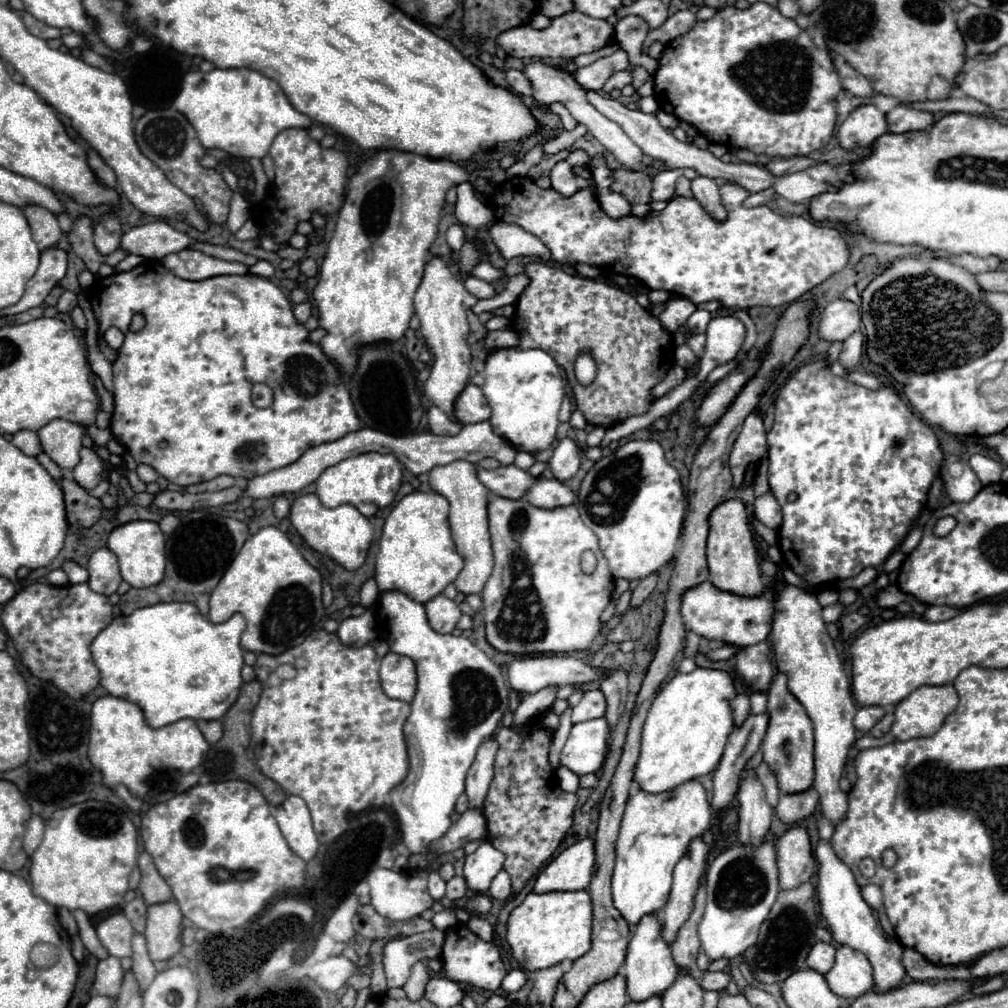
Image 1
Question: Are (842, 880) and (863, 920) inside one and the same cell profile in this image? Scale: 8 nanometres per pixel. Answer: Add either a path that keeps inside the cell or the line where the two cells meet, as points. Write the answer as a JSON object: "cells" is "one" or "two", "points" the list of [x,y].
{"cells":"one","points":[[849,895],[856,922]]}

